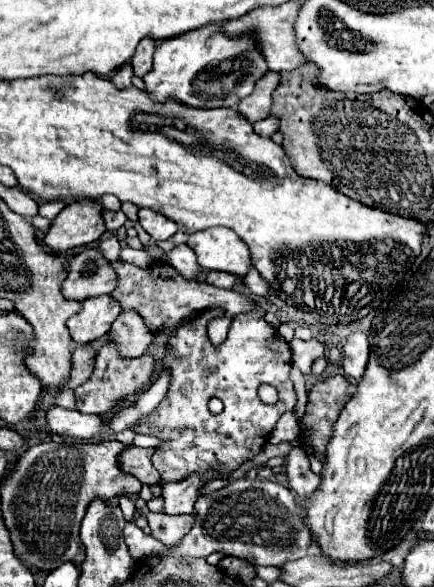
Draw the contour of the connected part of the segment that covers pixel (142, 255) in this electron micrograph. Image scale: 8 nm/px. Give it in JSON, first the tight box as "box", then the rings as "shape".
{"box":[120,246,154,268],"shape":[[[128,246],[122,248],[120,252],[120,258],[124,262],[130,262],[130,264],[136,264],[140,268],[148,268],[148,264],[154,264],[154,258],[150,258],[150,254],[146,250],[132,250]]]}

